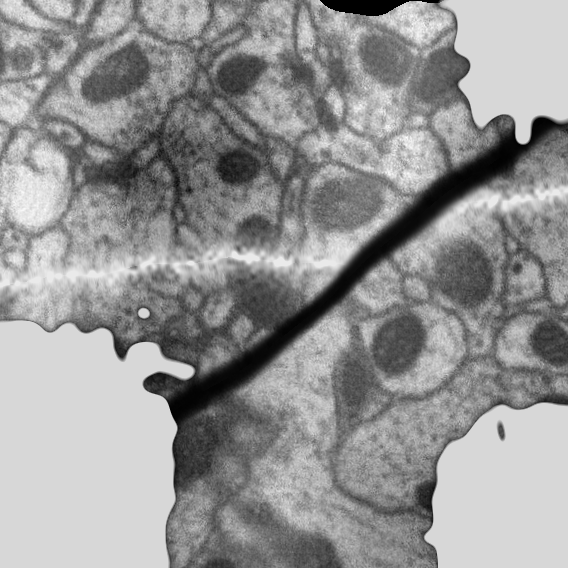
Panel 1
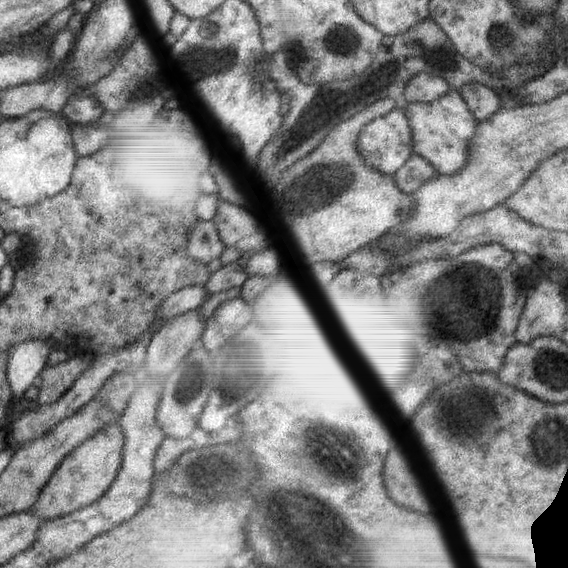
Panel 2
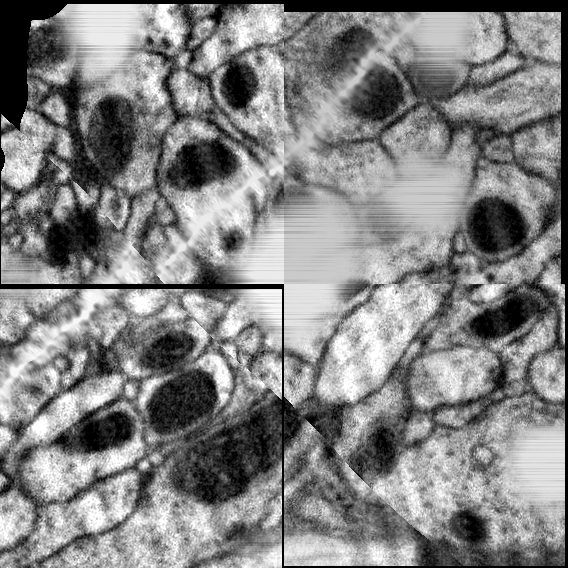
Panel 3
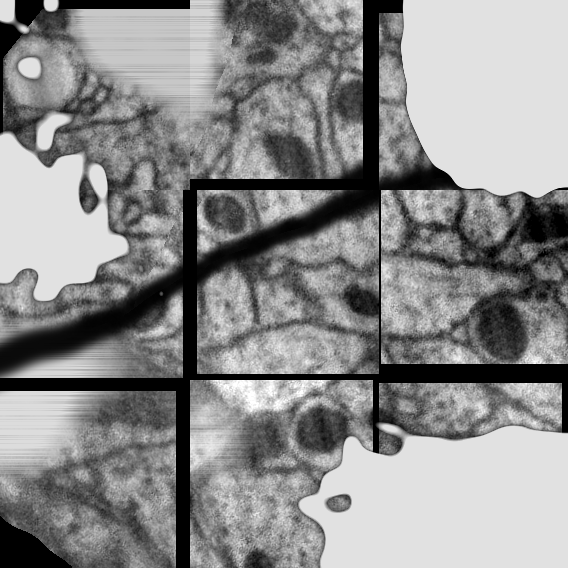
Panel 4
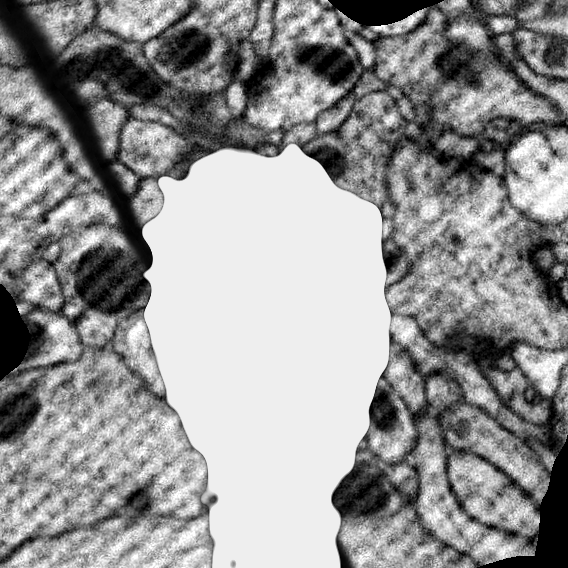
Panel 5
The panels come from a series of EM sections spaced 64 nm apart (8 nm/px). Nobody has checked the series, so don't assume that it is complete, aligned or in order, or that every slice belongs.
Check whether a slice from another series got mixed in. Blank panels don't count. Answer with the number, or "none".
none

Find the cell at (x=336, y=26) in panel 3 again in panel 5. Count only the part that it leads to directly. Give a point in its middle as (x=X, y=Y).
(x=142, y=0)

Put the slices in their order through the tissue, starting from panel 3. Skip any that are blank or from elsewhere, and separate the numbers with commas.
3, 4, 1, 5, 2

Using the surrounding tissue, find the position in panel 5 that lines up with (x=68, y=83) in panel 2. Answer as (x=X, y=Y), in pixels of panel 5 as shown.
(x=509, y=99)

